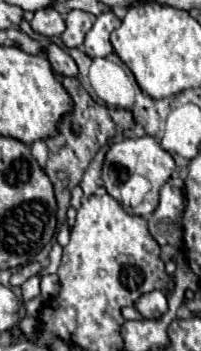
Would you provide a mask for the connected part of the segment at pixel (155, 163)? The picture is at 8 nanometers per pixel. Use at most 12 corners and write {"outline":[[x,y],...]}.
{"outline":[[150,137],[114,143],[102,165],[108,195],[122,203],[132,175],[150,191],[126,209],[150,217],[176,165]]}

